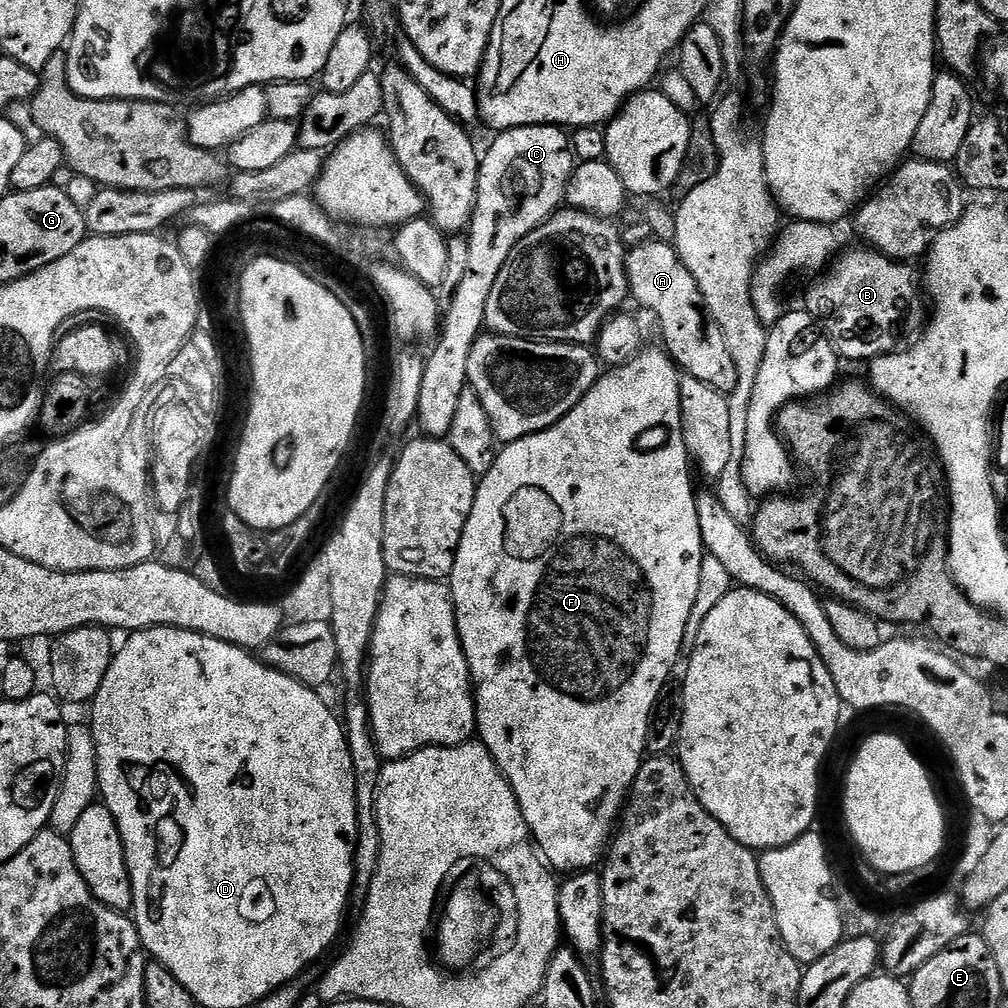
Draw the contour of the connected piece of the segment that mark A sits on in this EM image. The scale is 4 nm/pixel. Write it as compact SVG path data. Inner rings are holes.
M648 238L645 244L627 253L624 265L628 275L628 290L631 299L656 315L664 331L664 344L672 361L683 375L699 378L714 390L729 393L738 384L738 370L734 370L734 358L722 342L720 327L711 323L702 307L700 287L676 253L671 243Z

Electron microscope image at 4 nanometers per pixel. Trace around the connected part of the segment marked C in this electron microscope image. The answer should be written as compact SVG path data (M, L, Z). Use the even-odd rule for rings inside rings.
M535 124L529 128L511 128L508 132L499 133L496 141L480 157L480 173L478 174L478 190L476 205L472 215L472 223L466 229L469 242L467 251L467 269L453 294L450 308L443 313L442 327L439 329L440 341L432 353L427 353L422 374L422 394L418 394L418 410L416 420L425 437L447 437L450 426L454 426L454 414L458 410L458 402L466 391L468 384L468 359L477 336L485 331L486 298L490 298L490 290L494 290L494 281L498 279L498 270L506 266L506 258L510 258L510 250L518 246L526 234L538 230L565 203L568 195L568 183L574 167L574 149L570 136L563 127L550 124Z

